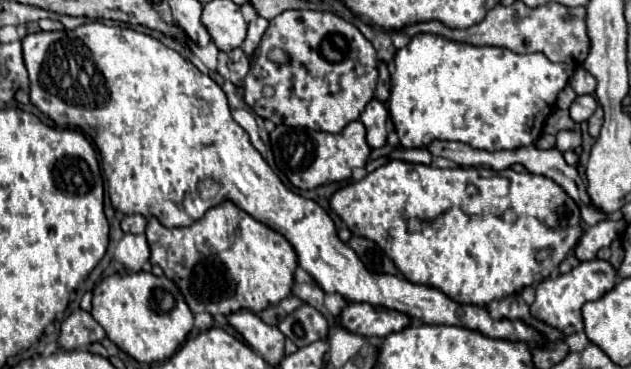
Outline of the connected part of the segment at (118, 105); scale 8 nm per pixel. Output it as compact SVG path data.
M95 21L81 25L75 31L29 33L21 39L21 45L31 81L31 103L47 117L51 117L57 125L79 127L95 141L101 153L101 163L109 185L109 199L115 211L121 211L123 215L139 213L147 219L155 217L167 229L175 229L199 221L207 213L207 209L223 201L233 201L253 219L281 233L293 245L299 267L303 267L325 293L341 293L351 301L365 301L371 305L395 309L411 315L413 319L423 319L425 323L433 325L467 327L495 339L541 341L541 333L537 333L523 321L493 321L483 307L461 305L449 299L439 289L415 285L395 275L369 273L355 251L337 237L337 229L327 211L321 209L315 201L289 191L265 163L261 153L253 147L247 131L231 117L221 87L209 75L203 75L191 61L165 47L159 39L133 31L129 27L105 25Z

